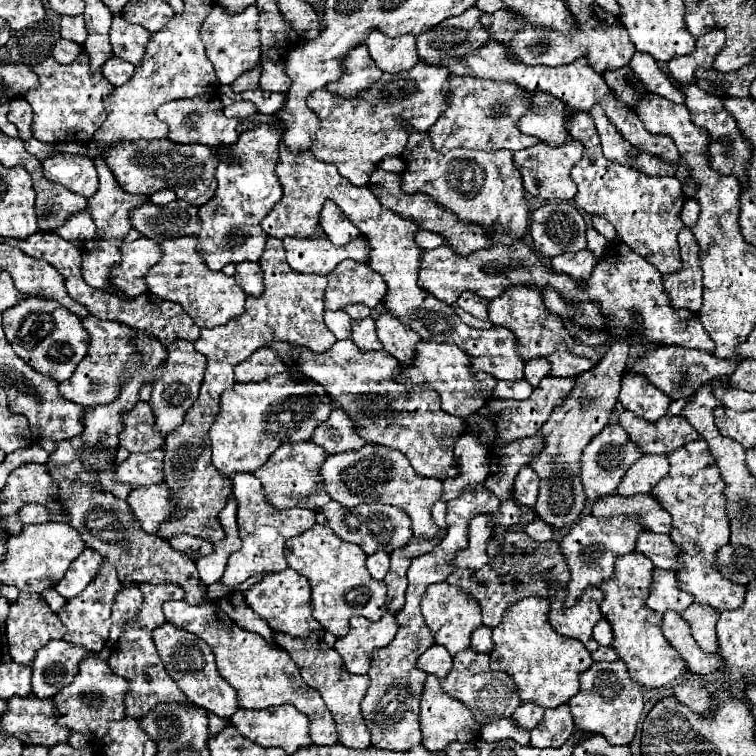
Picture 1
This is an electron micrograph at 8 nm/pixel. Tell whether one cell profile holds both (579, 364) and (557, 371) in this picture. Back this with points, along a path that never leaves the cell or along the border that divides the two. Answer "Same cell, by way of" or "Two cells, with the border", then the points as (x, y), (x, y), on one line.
Same cell, by way of (566, 360)

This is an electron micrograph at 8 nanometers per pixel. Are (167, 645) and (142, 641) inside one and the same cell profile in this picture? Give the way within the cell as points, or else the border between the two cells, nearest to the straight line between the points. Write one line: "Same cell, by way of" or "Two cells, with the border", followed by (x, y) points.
Two cells, with the border (165, 622), (152, 633), (152, 641), (154, 641), (158, 655), (160, 655), (160, 659), (171, 680), (176, 682), (179, 690), (186, 697)

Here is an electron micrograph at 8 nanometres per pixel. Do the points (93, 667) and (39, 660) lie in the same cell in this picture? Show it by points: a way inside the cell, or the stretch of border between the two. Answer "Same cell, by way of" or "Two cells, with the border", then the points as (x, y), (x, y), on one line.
Two cells, with the border (58, 691), (61, 691), (62, 687), (66, 687), (66, 685), (69, 685), (74, 680), (74, 677), (78, 674), (81, 660), (90, 653)

